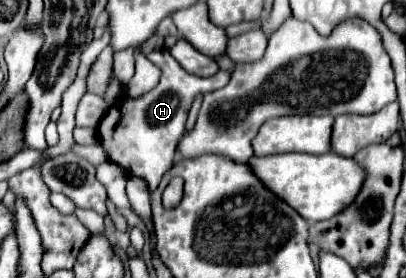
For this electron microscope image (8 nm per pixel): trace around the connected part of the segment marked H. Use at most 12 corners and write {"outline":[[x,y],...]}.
{"outline":[[148,53],[160,83],[98,125],[108,159],[154,191],[172,167],[196,93],[230,81]]}

